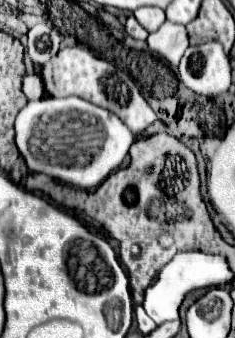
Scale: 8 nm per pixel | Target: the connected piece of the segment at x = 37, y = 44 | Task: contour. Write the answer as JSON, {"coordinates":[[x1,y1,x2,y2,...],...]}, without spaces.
{"coordinates":[[50,21,38,23,28,31,28,55,36,65,46,63,52,55,58,53,60,33,52,27]]}

